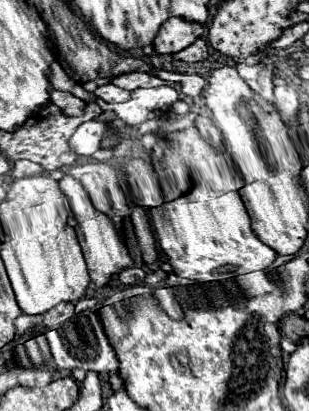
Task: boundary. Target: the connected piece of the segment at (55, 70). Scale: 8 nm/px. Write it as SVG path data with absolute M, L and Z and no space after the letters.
M51 63L49 65L49 79L51 79L51 87L59 89L59 91L71 91L73 95L77 95L83 101L95 101L93 93L87 93L79 83L73 83L67 73L63 71L63 67L59 63Z

